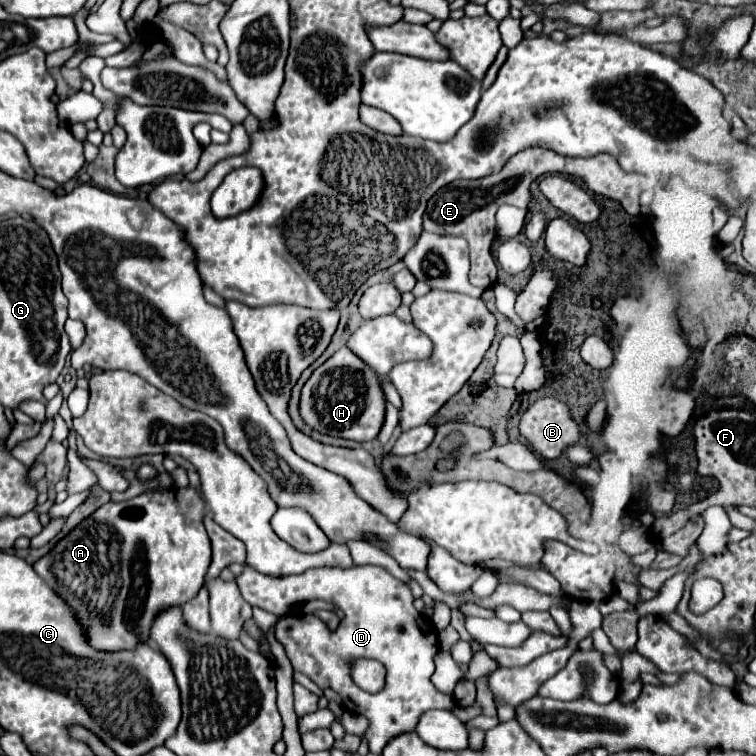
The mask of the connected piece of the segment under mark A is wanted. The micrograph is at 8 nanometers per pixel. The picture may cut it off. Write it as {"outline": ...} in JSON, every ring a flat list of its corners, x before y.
{"outline":[[170,489,170,491,148,491,142,493,134,499,128,501,108,501,102,507,98,507,90,517,86,517,80,525,76,525,64,539,60,539,44,557,40,557,34,563,34,571,62,597,70,609,74,611,74,617,82,623,82,629,86,629,86,639,90,647,98,651,122,651,122,649,136,649,138,643,148,643,150,641,150,627,158,613,170,607,180,607,186,601,192,601,192,597,198,595,198,589,204,585,204,575,210,565,210,539,206,535,206,529,202,525,202,517,208,513,204,499,194,491,194,489]]}

